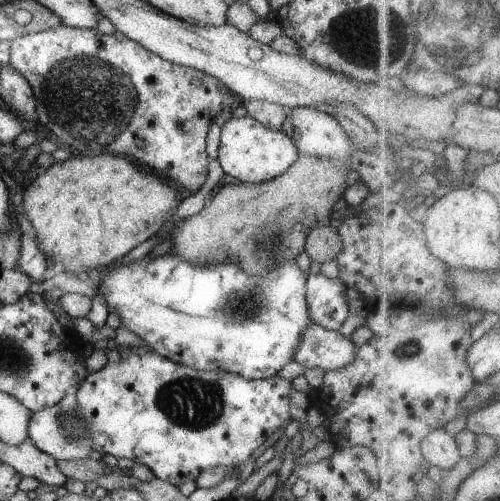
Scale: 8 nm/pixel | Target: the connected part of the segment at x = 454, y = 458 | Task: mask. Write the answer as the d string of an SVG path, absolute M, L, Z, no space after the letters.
M440 428L428 436L423 452L427 460L433 466L441 467L444 473L454 470L463 460L458 440L446 428Z

